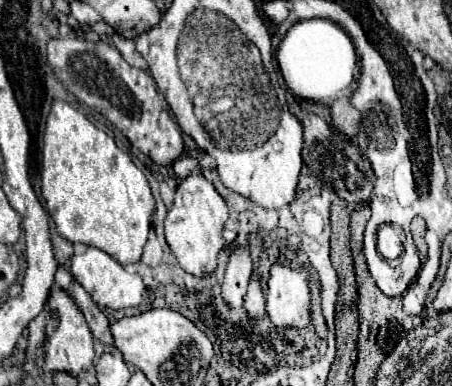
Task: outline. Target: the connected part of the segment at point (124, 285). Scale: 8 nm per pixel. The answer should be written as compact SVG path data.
M87 248L83 254L75 254L71 258L71 274L101 308L123 310L131 306L139 306L145 294L145 284L141 276L133 268L121 266L117 260L113 260L107 252L99 248Z

